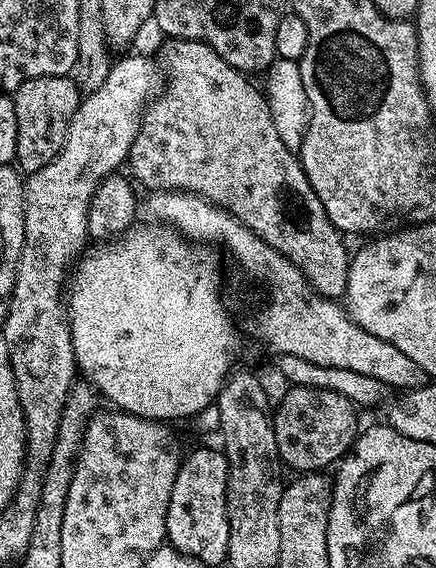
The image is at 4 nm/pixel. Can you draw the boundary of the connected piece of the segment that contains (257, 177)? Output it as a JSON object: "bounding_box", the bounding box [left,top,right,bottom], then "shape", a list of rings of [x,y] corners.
{"bounding_box":[127,39,351,298],"shape":[[[169,39],[164,43],[159,56],[163,88],[141,114],[141,126],[127,158],[128,172],[138,182],[141,180],[146,190],[193,193],[226,209],[243,223],[243,227],[255,231],[255,235],[275,247],[275,251],[291,259],[309,280],[309,286],[322,297],[344,298],[351,260],[350,250],[345,250],[346,238],[329,222],[327,211],[323,211],[323,203],[319,203],[298,154],[279,139],[264,92],[258,86],[256,89],[246,74],[231,67],[231,63],[205,41]]]}

